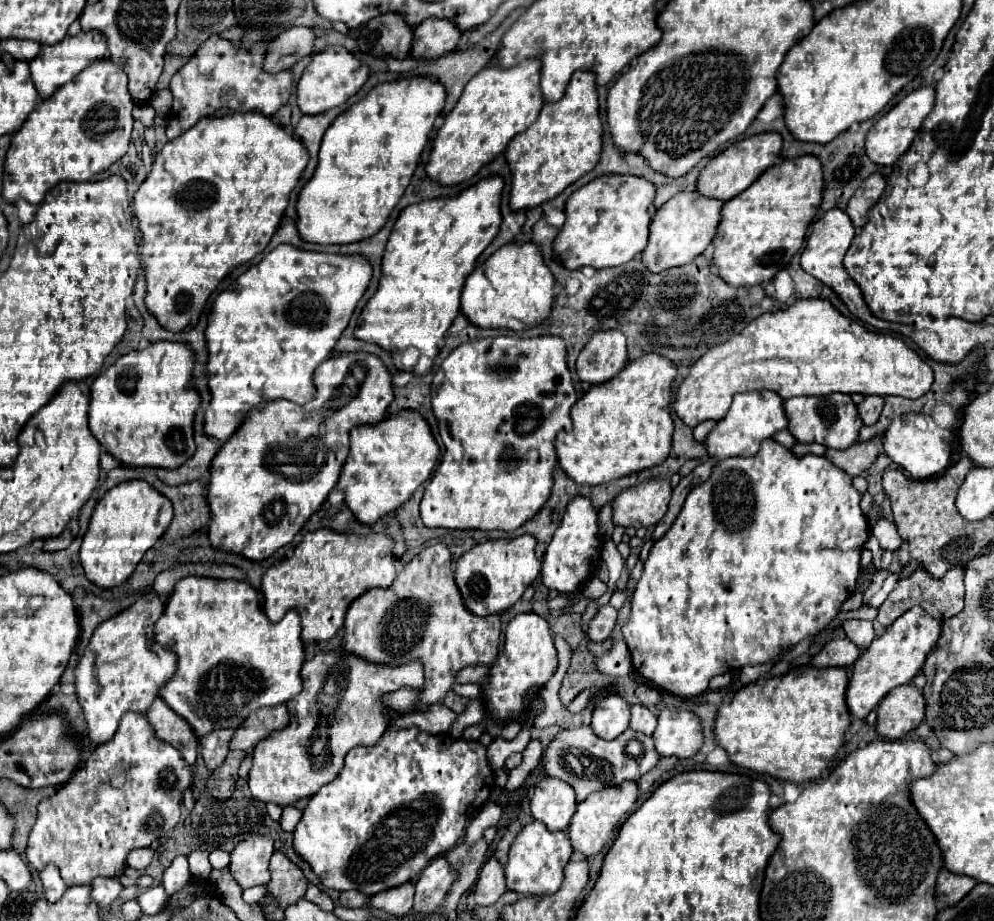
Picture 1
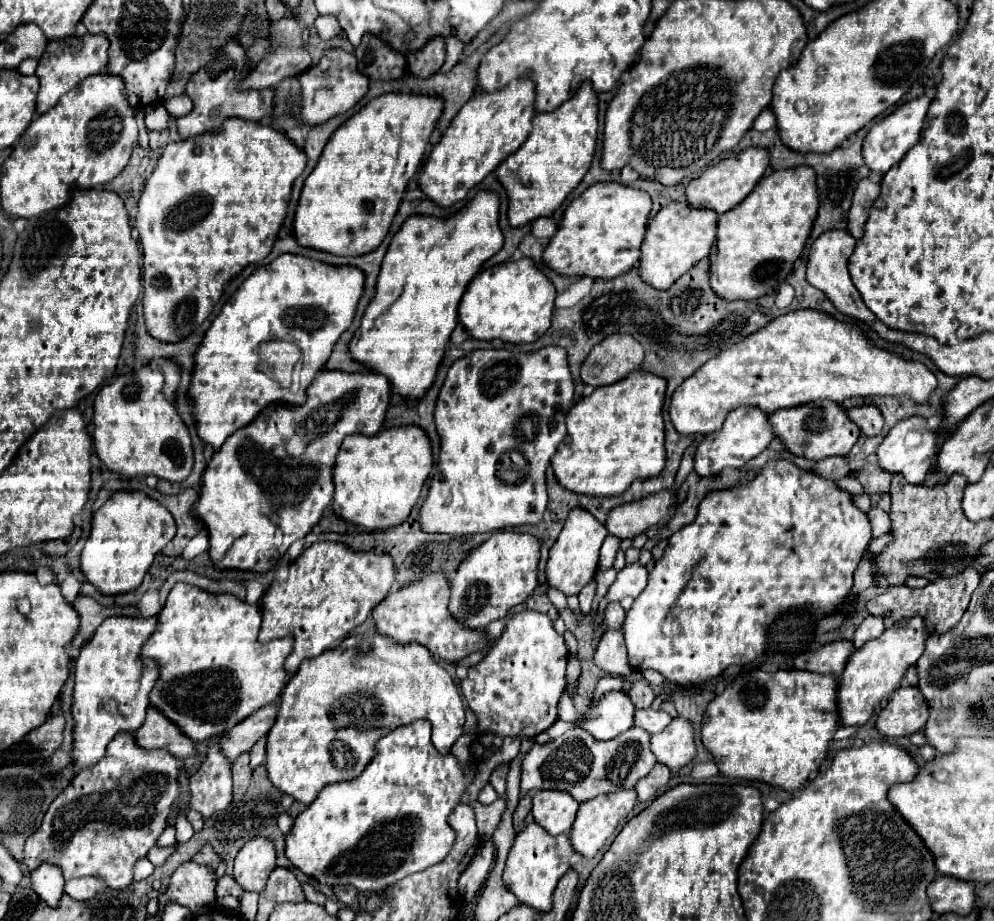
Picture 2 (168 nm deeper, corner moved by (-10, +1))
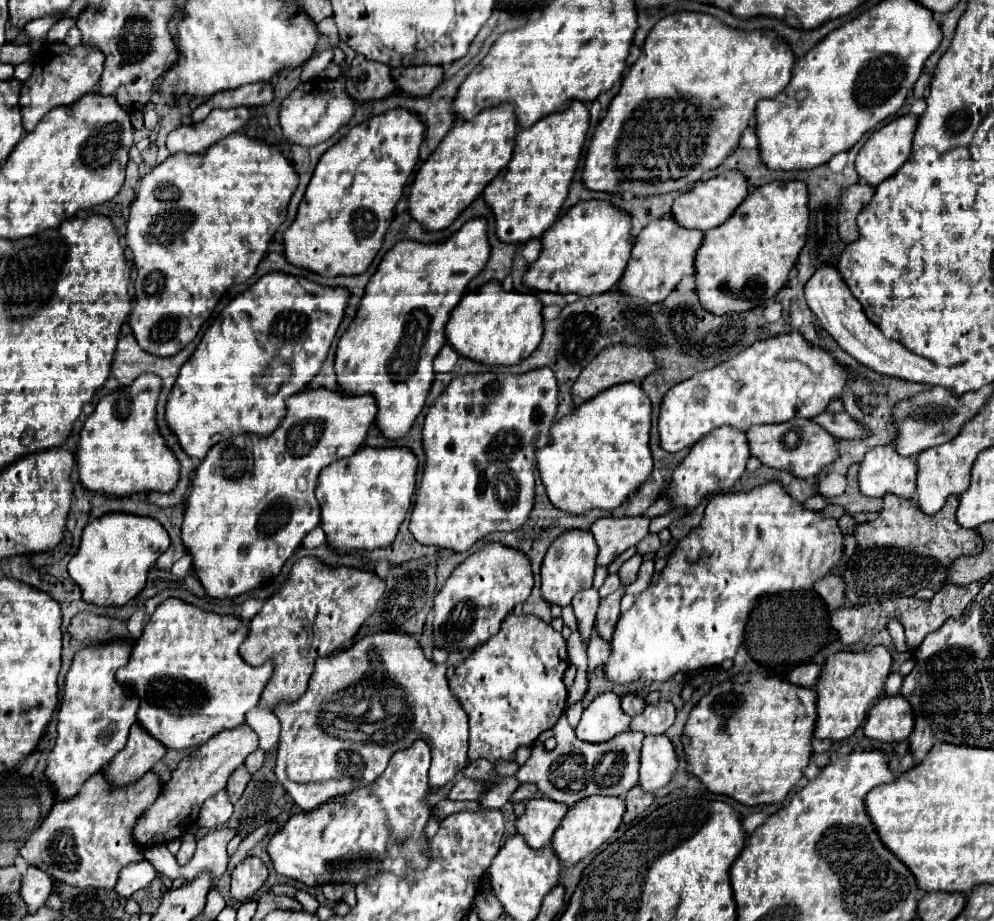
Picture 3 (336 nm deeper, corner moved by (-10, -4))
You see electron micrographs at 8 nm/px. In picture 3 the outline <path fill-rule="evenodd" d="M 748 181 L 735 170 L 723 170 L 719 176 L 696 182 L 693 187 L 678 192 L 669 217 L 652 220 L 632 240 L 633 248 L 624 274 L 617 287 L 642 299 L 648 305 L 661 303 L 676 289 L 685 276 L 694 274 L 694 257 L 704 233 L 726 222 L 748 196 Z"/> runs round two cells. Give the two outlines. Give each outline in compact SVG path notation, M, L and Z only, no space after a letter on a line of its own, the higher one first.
M723 170L719 176L698 181L693 187L684 190L684 192L678 192L677 198L672 203L670 217L677 225L685 229L695 229L701 232L712 230L712 228L720 226L732 217L736 208L748 196L748 185L745 176L738 173L738 171Z
M670 216L652 220L632 240L631 256L617 287L624 294L636 296L648 305L661 303L685 276L694 274L694 257L704 239L704 233L682 228Z

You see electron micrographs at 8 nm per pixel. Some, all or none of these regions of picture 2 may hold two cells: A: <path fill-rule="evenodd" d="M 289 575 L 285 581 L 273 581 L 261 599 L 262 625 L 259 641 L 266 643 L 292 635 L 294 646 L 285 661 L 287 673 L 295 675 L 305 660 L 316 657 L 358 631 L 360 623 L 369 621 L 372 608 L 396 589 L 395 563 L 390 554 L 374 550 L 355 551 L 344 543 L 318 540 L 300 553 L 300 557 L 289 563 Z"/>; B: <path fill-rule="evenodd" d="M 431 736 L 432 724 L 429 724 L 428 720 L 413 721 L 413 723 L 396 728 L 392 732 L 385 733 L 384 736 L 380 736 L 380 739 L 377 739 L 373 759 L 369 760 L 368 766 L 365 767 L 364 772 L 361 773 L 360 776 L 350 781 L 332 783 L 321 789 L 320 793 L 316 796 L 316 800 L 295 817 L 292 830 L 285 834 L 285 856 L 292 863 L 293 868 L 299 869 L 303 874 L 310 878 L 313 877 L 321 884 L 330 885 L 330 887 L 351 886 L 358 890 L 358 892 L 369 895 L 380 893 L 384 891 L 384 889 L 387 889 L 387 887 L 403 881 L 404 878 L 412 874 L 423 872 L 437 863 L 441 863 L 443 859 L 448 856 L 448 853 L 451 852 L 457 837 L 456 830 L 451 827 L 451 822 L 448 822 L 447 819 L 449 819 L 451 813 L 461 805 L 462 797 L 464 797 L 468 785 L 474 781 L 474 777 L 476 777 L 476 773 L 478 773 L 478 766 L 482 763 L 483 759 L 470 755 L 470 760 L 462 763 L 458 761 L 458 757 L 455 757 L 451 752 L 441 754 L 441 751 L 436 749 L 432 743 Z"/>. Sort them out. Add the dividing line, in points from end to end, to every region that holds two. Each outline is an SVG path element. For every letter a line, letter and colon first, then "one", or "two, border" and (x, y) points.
A: one
B: one

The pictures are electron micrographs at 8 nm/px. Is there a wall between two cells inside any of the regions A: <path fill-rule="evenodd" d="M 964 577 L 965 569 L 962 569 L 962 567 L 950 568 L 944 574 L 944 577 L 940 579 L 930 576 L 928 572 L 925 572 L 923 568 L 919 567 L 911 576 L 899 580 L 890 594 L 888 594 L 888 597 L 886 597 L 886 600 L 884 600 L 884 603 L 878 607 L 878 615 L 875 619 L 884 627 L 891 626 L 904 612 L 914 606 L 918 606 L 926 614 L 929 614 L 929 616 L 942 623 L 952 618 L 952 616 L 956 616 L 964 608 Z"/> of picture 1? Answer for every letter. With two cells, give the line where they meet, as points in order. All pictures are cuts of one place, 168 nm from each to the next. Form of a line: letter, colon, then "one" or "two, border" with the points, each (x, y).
A: one

